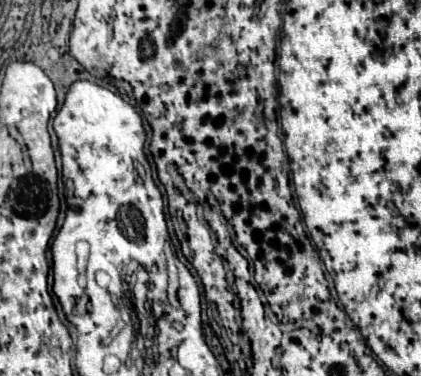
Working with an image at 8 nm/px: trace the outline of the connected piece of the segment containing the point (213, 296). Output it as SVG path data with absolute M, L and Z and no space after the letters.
M205 289L204 296L209 303L213 303L217 306L223 305L224 303L229 303L233 305L235 300L235 295L230 289Z

